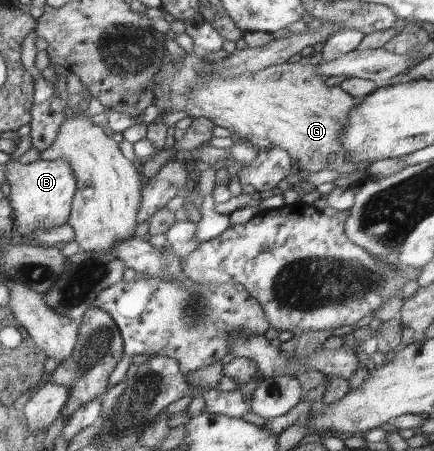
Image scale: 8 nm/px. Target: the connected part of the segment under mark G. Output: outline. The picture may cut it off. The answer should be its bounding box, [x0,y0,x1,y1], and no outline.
[150,51,370,176]

